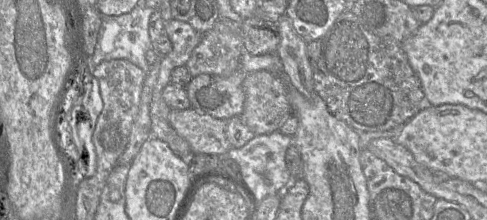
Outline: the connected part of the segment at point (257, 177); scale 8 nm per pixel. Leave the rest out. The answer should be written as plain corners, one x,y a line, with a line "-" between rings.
278,130
270,134
255,135
241,148
230,148
228,150
228,156
240,168
243,181
249,186
259,201
269,195
282,194
291,184
292,180
285,163
285,155
292,143
292,136
284,135

